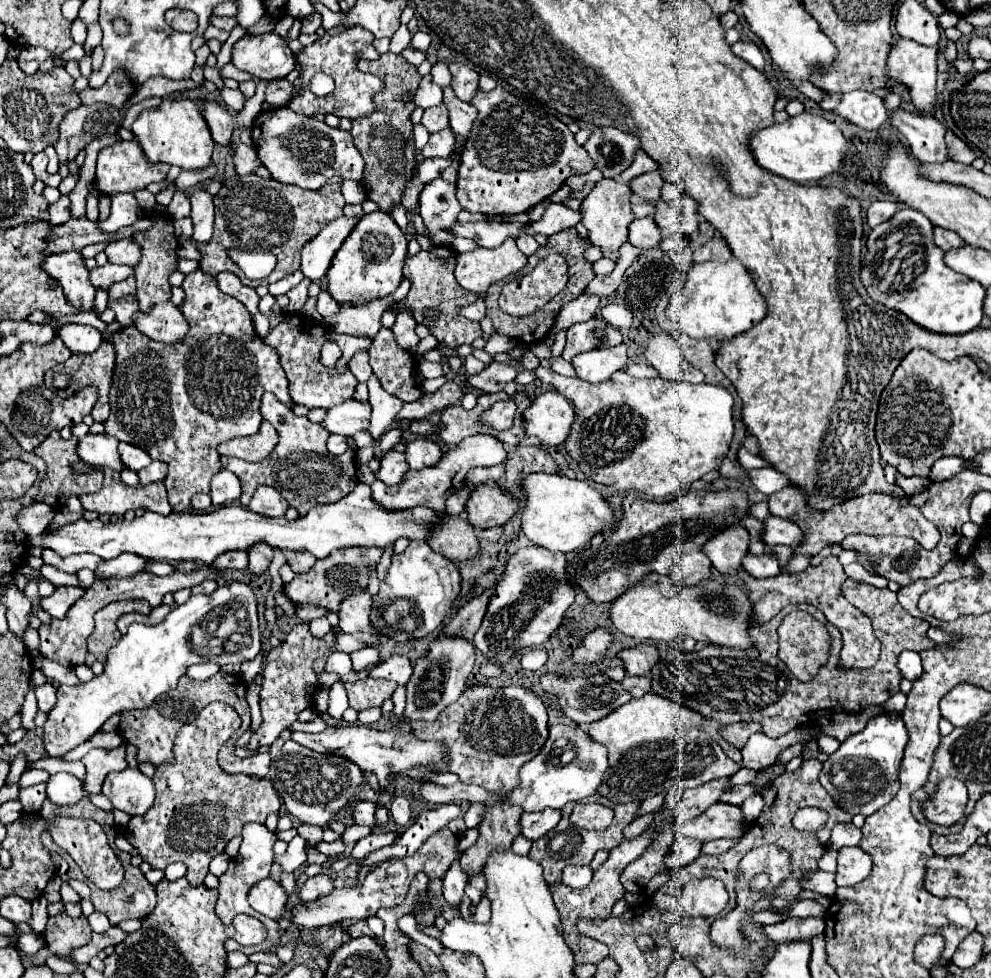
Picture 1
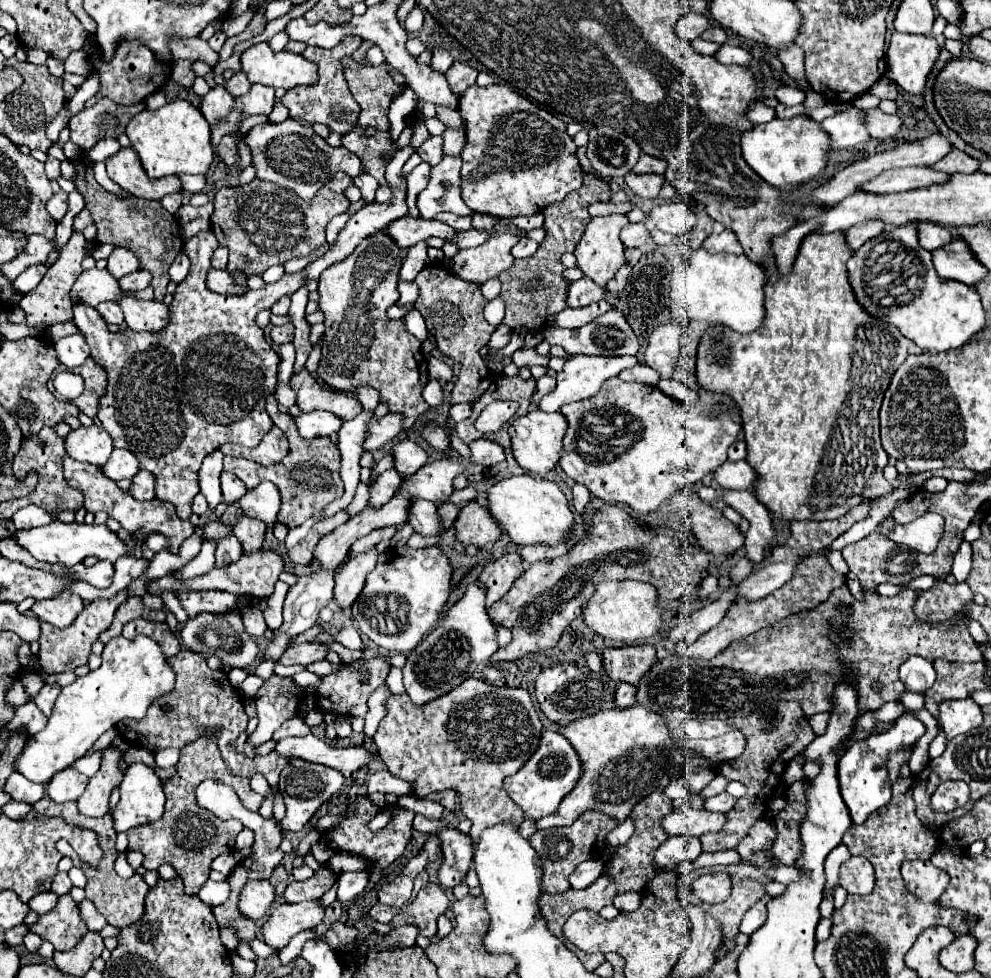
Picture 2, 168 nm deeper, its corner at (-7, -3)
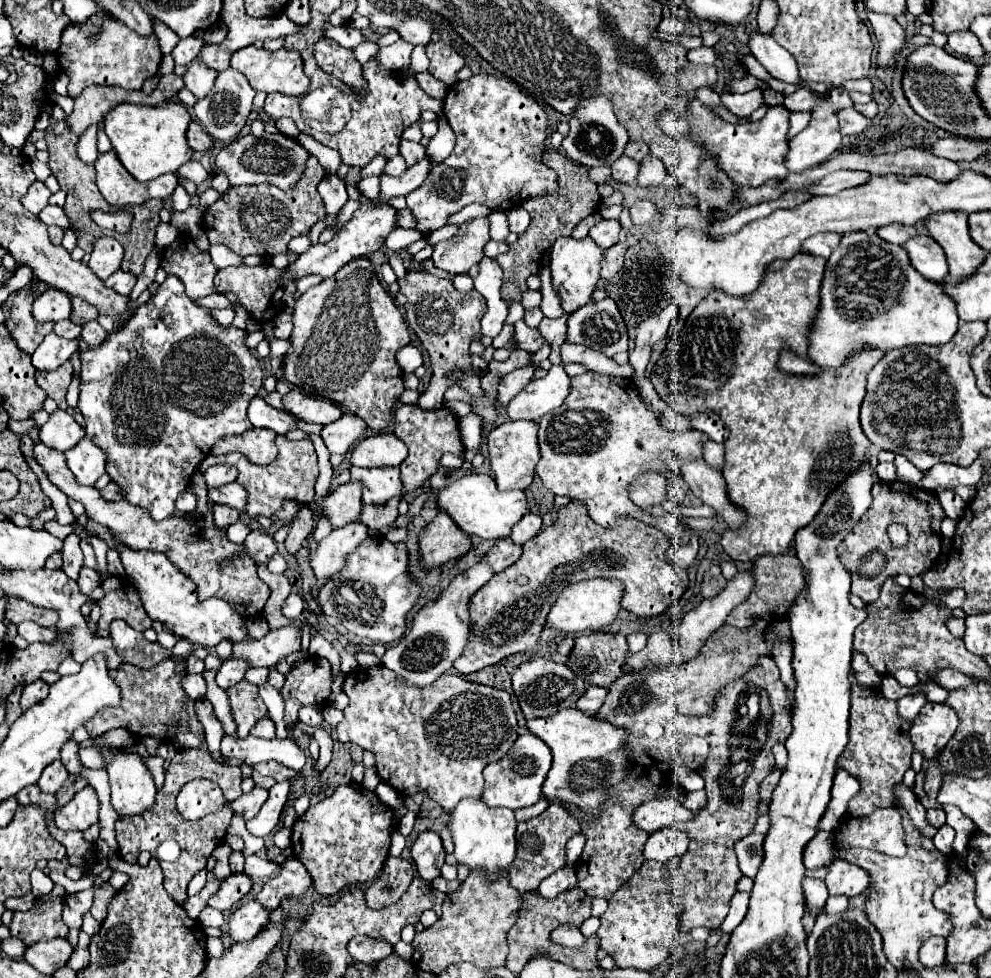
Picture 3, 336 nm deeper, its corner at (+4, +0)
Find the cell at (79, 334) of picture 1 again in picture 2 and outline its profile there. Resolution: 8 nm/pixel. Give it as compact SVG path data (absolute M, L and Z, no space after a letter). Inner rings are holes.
M82 333L62 337L60 341L54 343L54 349L56 349L56 357L58 357L60 365L64 365L68 369L82 365L86 361L86 357L90 357L90 351L86 351L86 341L82 339Z

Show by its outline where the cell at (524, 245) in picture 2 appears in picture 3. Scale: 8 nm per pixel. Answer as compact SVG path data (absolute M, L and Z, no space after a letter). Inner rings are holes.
M491 240L491 242L485 246L485 256L495 258L495 256L499 256L499 254L507 252L507 248L509 248L509 244L507 244L507 242L495 242L495 240Z

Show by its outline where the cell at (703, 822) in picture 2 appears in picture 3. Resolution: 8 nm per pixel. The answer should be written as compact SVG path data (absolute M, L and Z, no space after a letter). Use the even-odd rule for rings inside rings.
M673 798L649 800L649 802L641 804L633 814L635 824L649 834L655 832L655 830L667 828L673 822L687 822L687 820L693 820L693 818L695 818L695 814Z

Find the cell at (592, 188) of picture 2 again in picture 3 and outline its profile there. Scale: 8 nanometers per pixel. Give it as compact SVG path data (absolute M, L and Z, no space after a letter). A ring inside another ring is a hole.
M545 152L543 154L543 162L553 168L559 174L559 190L551 196L541 196L541 198L529 198L527 202L523 202L523 208L531 214L531 224L529 228L519 236L519 240L515 244L511 244L511 250L507 254L497 256L495 260L499 262L501 270L503 270L503 286L501 286L501 294L507 302L507 306L511 306L513 302L521 302L523 292L527 292L527 278L531 274L535 274L535 262L541 258L541 254L545 250L549 250L555 242L555 238L559 236L569 236L575 226L587 218L589 214L595 212L597 204L601 204L601 196L597 192L597 186L589 180L587 172L589 168L575 164L573 160L561 156L559 152Z

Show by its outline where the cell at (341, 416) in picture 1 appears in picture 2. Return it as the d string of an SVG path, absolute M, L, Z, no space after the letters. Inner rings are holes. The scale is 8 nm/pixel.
M312 411L312 413L298 413L292 415L296 429L302 437L332 437L342 425L342 419L334 419L334 415L326 411Z

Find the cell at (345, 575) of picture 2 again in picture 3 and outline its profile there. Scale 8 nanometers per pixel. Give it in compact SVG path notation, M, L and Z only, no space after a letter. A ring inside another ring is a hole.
M351 522L343 528L335 528L327 538L323 538L315 550L309 554L311 568L317 576L319 586L327 582L339 568L343 568L347 556L359 548L359 544L369 538L367 528L359 522Z

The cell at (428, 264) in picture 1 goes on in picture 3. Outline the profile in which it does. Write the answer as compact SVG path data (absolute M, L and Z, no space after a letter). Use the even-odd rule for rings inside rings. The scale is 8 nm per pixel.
M407 272L407 276L401 278L397 284L401 286L401 292L407 296L405 318L407 318L409 326L413 328L413 332L419 336L421 346L431 356L433 378L429 382L427 392L421 394L417 404L423 410L439 408L443 404L445 390L449 386L455 386L455 384L465 388L475 398L485 398L485 390L481 388L479 376L473 374L471 352L469 352L469 344L471 344L473 336L477 336L479 330L481 330L479 320L481 320L481 316L487 310L485 298L479 292L475 292L475 290L469 292L469 294L463 294L463 292L453 288L451 280L437 278L437 276L427 274L427 272ZM451 372L463 372L465 376L461 380L453 382L449 378Z

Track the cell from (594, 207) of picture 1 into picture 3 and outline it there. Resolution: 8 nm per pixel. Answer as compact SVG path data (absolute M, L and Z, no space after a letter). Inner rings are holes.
M565 236L555 240L551 248L551 278L557 294L561 296L561 306L565 312L575 312L577 308L591 302L591 294L599 282L599 270L603 260L603 248L591 240L591 236L585 236L581 240L573 236Z

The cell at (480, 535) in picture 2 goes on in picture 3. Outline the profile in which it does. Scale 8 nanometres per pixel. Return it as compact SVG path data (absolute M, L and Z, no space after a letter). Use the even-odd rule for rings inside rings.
M439 510L435 520L425 526L421 532L419 548L421 548L421 562L427 570L441 568L451 558L459 558L471 550L473 542L467 532L463 532L447 512Z

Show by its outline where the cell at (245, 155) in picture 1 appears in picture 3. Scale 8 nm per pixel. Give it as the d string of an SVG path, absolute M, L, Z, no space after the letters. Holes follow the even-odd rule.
M193 120L193 122L189 124L187 140L189 140L189 146L191 146L193 150L199 150L199 152L207 152L207 150L211 150L211 146L213 146L211 136L207 136L207 132L201 128L201 124L199 124L197 120Z

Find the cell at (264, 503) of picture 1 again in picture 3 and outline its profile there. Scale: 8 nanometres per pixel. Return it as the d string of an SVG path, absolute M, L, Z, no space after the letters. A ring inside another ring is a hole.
M231 482L223 488L215 488L215 490L209 490L209 496L213 502L217 504L227 504L227 506L233 506L237 510L245 510L247 506L247 490L237 484L237 482Z

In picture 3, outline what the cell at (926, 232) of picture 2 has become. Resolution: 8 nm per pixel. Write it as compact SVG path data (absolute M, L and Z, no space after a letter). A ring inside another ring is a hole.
M889 224L877 230L877 236L891 242L891 244L905 244L911 236L917 236L915 226L899 226L899 224Z

